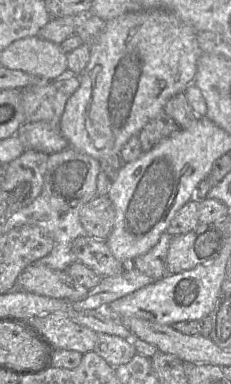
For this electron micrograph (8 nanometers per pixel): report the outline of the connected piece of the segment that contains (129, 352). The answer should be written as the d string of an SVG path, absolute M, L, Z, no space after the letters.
M98 333L93 351L115 368L129 363L137 354L130 340L104 333Z

